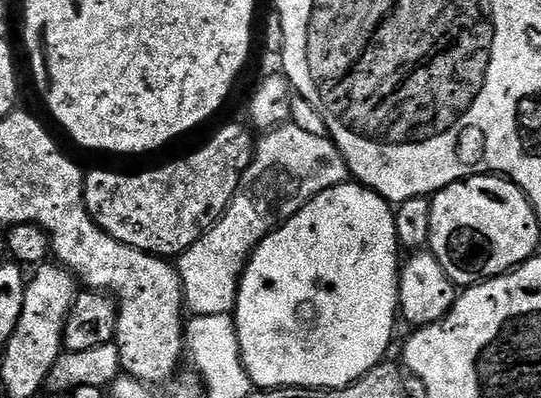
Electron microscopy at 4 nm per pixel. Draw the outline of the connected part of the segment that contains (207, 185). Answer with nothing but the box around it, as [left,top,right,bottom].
[83,125,256,258]

